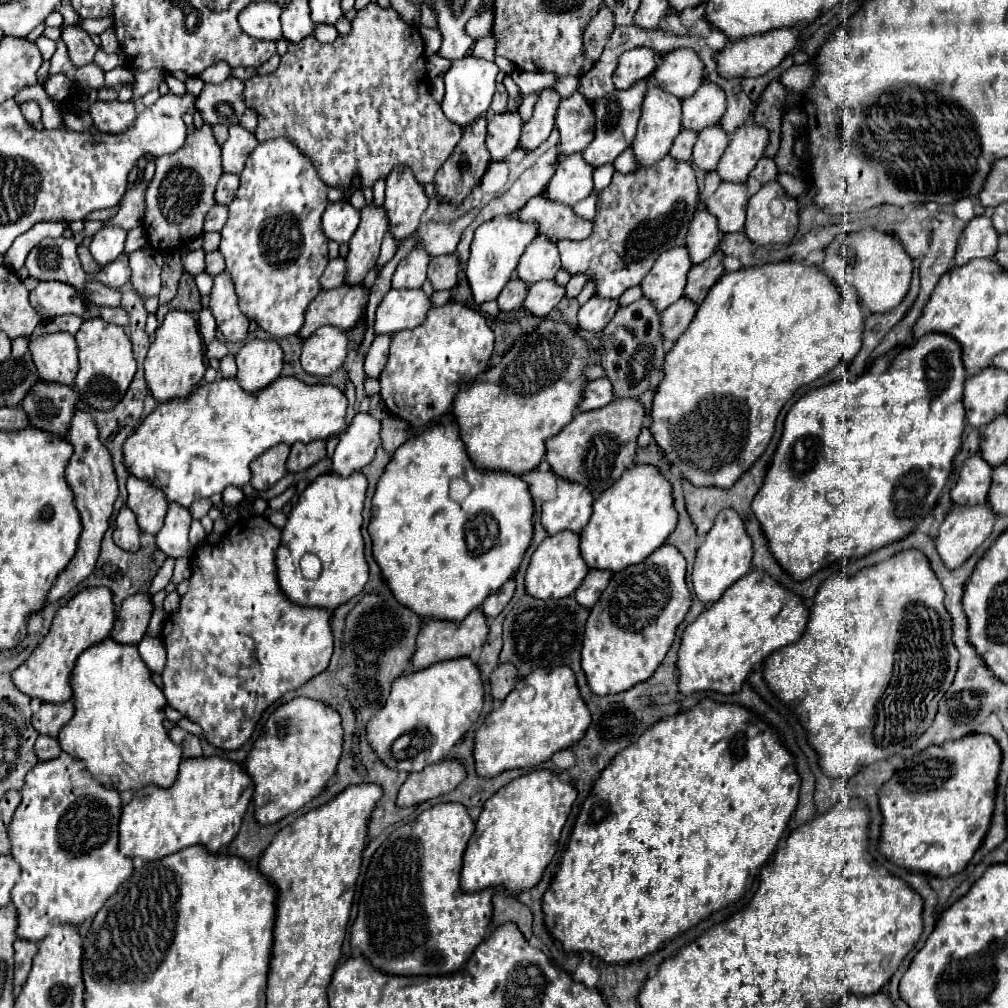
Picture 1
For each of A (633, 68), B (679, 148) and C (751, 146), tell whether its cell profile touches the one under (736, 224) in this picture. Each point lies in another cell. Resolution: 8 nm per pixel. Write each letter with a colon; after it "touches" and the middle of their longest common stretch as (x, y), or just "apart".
A: apart
B: apart
C: touches (733, 181)

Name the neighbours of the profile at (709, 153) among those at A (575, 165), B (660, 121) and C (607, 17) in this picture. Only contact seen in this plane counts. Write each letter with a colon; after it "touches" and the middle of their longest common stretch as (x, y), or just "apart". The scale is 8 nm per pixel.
A: apart
B: apart
C: apart

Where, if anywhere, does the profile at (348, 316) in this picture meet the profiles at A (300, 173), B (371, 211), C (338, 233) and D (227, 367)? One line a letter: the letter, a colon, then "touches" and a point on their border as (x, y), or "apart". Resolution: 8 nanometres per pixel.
A: touches (307, 310)
B: touches (353, 284)
C: apart
D: apart

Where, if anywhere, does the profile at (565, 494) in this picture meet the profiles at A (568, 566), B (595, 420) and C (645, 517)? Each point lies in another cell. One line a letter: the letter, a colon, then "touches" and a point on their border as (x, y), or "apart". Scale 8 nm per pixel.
A: touches (564, 529)
B: touches (578, 482)
C: touches (590, 516)

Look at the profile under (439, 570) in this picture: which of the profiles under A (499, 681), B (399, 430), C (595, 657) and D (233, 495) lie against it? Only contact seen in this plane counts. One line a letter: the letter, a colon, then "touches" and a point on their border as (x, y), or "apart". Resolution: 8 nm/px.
A: apart
B: touches (398, 447)
C: apart
D: apart

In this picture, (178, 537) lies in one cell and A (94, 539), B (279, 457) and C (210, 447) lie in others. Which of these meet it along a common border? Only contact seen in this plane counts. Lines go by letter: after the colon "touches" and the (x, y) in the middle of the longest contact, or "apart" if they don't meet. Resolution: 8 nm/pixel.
A: apart
B: apart
C: touches (179, 503)

